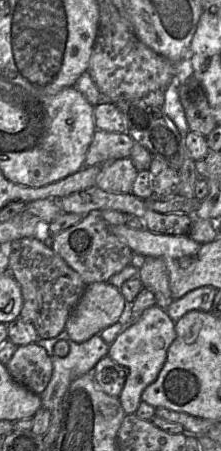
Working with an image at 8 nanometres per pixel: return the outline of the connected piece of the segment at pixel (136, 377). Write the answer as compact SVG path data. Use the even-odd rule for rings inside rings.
M153 305L146 309L138 320L126 325L109 345L108 356L127 370L126 381L119 395L126 414L137 411L142 401L142 392L157 379L166 361L167 350L175 338L175 322L165 310Z

